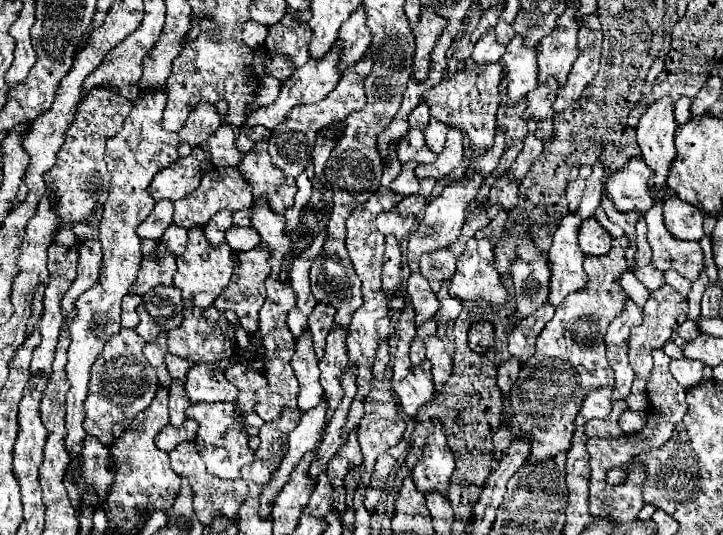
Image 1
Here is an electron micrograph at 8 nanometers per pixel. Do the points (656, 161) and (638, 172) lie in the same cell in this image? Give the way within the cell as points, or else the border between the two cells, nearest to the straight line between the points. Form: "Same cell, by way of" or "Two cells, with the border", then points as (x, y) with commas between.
Two cells, with the border (641, 156), (647, 167), (654, 171), (654, 177), (650, 180), (650, 188), (653, 191), (658, 191), (664, 190), (667, 187)

